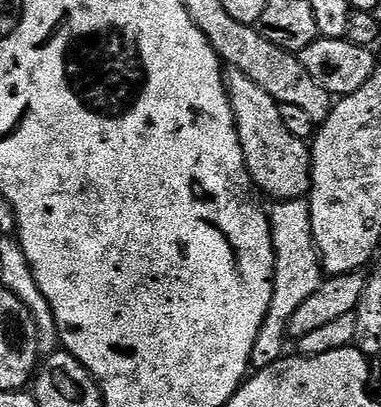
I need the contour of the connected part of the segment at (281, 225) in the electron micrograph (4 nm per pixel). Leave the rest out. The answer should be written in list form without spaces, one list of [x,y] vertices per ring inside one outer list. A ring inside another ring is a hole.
[[[281,199],[270,207],[272,224],[272,244],[276,254],[276,280],[274,281],[274,297],[270,301],[270,309],[262,329],[258,333],[258,341],[254,341],[251,366],[256,371],[266,369],[277,363],[285,354],[284,339],[289,338],[288,326],[290,317],[294,317],[294,309],[318,289],[322,282],[322,260],[317,252],[316,243],[312,240],[312,222],[308,199]]]

